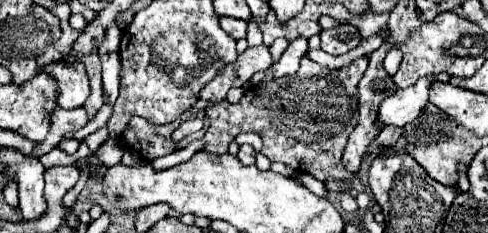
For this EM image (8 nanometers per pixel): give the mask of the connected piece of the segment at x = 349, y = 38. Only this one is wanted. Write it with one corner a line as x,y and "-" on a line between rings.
341,25
331,31
321,31
321,49
331,55
343,55
361,43
359,29
355,25

